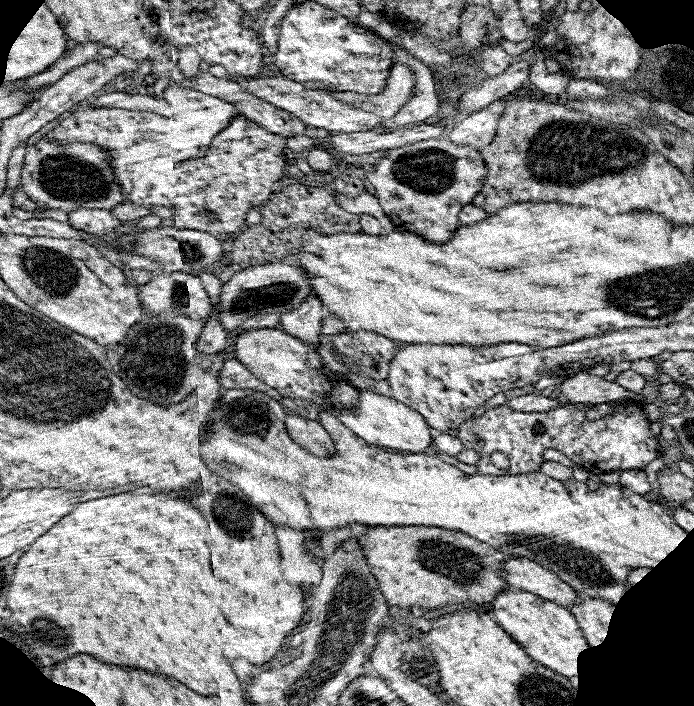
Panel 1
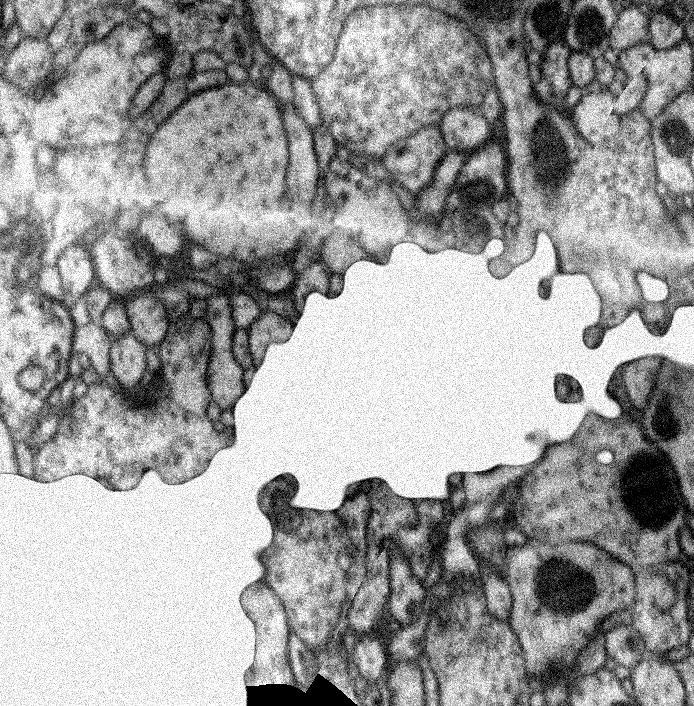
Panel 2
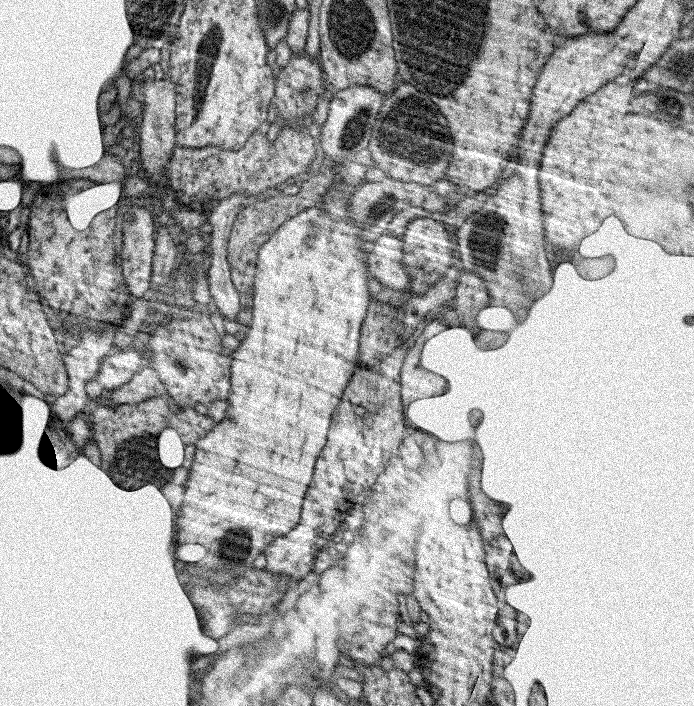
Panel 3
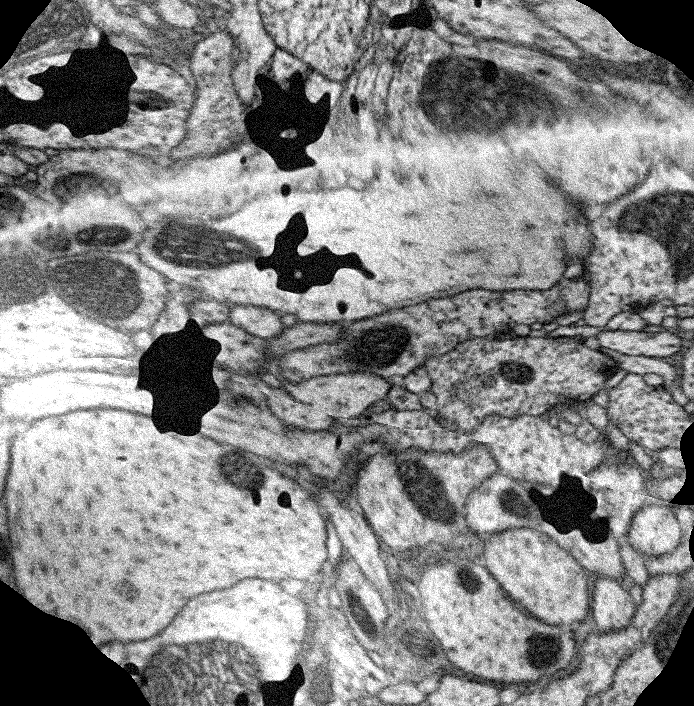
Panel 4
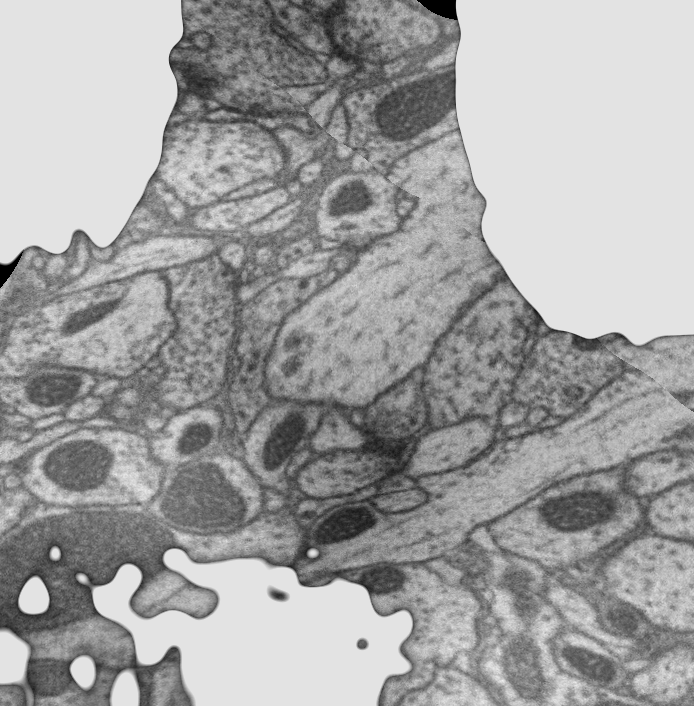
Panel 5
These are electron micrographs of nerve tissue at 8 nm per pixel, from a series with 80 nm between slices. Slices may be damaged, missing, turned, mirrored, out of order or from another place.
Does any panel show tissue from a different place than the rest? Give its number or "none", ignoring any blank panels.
2

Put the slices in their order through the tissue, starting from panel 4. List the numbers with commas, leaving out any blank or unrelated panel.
4, 3, 5, 1

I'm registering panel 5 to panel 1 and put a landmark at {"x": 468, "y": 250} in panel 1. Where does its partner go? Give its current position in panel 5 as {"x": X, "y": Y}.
{"x": 423, "y": 228}

